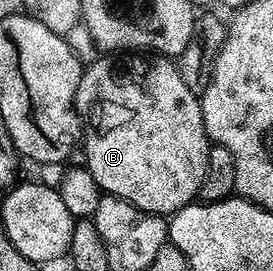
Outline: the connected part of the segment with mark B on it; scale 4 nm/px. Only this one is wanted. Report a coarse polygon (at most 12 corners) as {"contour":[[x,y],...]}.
{"contour":[[115,51],[75,92],[104,194],[170,215],[211,145],[179,65]]}

